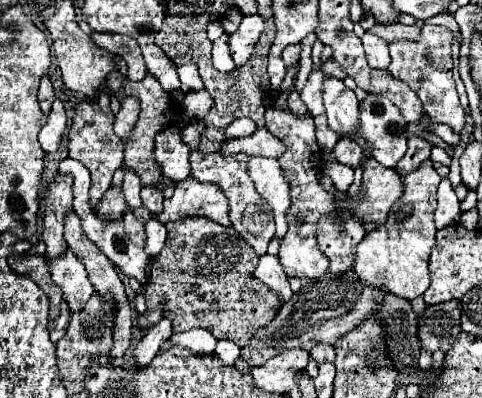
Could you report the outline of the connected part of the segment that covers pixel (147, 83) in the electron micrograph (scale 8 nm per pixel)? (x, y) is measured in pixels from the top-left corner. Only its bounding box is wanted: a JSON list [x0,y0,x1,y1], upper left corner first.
[123,74,179,186]

